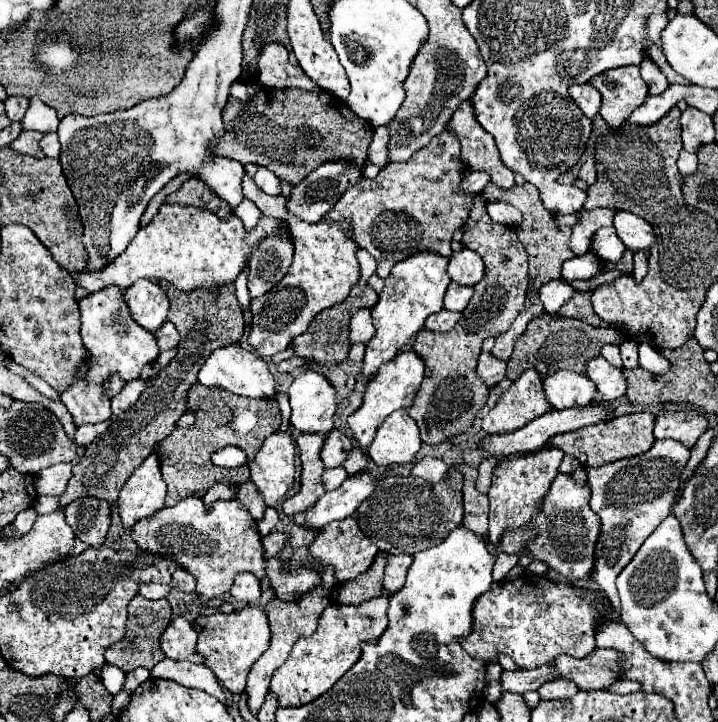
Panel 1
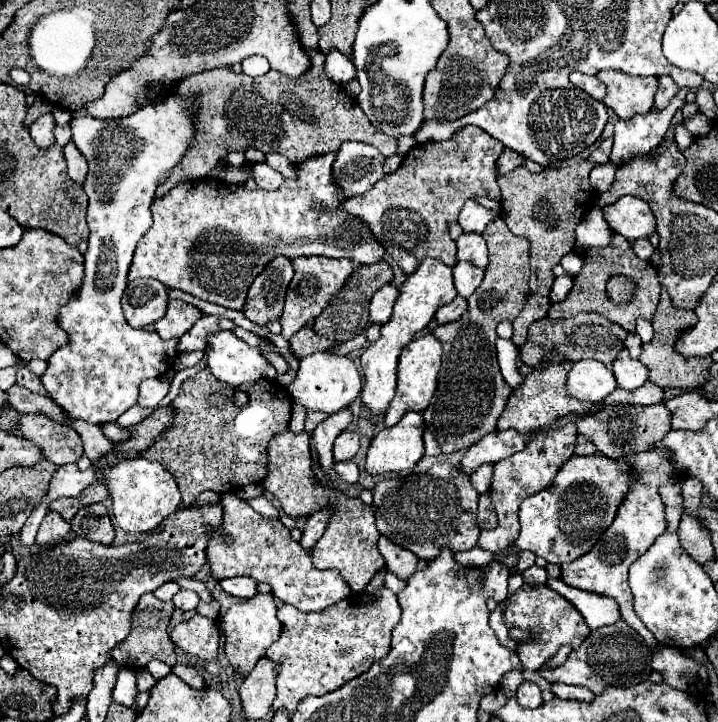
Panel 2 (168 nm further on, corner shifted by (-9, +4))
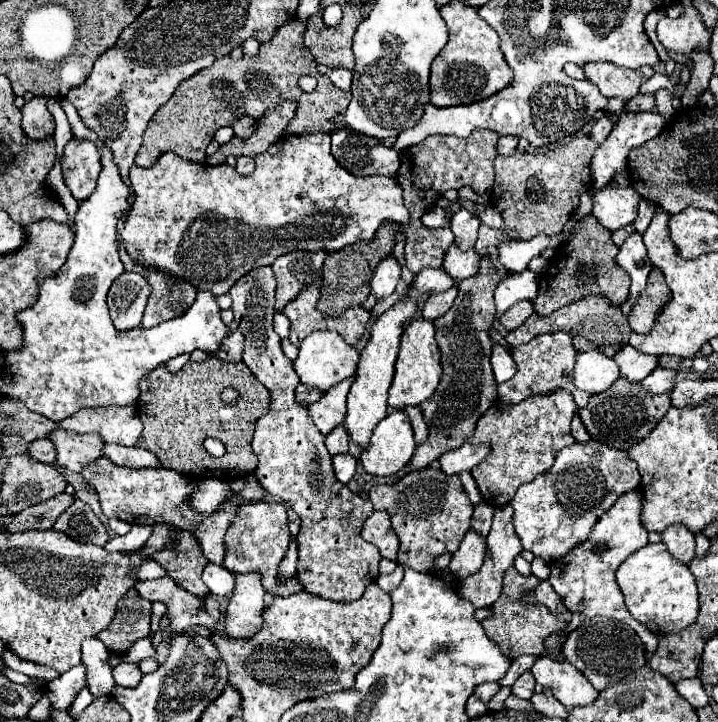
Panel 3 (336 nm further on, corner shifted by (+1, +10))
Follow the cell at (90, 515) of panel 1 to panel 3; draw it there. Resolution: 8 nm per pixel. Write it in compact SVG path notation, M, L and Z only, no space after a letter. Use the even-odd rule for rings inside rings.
M76 500L60 514L60 518L54 524L54 530L64 532L78 542L92 542L98 546L104 546L108 542L106 526L82 500Z

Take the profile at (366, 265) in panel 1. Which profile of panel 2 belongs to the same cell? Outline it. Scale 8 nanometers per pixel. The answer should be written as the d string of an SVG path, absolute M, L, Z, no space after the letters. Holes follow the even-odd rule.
M330 152L294 164L296 178L284 178L282 186L276 190L248 190L244 184L208 182L208 178L174 186L162 198L154 198L150 206L154 222L138 242L128 280L154 278L168 288L188 292L200 300L242 310L250 284L276 256L290 260L300 256L326 256L348 258L358 264L378 262L384 256L382 244L368 232L368 226L364 226L360 218L352 218L352 214L342 208L348 196L344 196L344 190L340 190L332 176L334 158L336 152Z

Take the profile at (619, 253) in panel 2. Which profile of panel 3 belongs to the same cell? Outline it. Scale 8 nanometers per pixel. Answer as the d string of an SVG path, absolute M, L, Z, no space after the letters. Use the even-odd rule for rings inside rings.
M592 214L584 216L578 222L576 234L570 242L562 244L556 254L550 258L550 268L540 274L538 282L538 298L532 302L536 314L546 316L562 306L568 306L584 296L606 296L610 304L620 306L630 294L630 274L616 264L618 246L612 242L612 232L602 228Z

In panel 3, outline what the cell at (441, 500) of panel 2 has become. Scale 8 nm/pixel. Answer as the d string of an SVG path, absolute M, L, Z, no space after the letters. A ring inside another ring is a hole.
M438 468L408 472L396 482L374 484L368 492L374 510L390 514L394 532L400 538L398 562L420 572L432 572L432 560L438 554L456 552L466 530L470 530L472 502L468 500L460 478L448 476Z

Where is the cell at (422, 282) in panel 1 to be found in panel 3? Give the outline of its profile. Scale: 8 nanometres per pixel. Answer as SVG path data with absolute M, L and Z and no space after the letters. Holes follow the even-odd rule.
M422 268L410 288L406 298L400 298L390 310L386 310L374 324L370 330L370 338L364 346L364 350L360 352L360 362L358 362L358 370L356 370L356 378L352 382L350 394L348 394L348 414L344 420L344 426L348 430L348 434L352 436L352 440L358 446L368 444L374 426L386 416L386 396L388 396L388 388L392 384L392 376L394 376L394 362L398 356L398 346L400 346L400 336L404 332L404 324L408 320L412 320L412 316L416 314L418 308L418 300L424 294L430 292L444 292L450 286L454 286L456 282L442 270L442 268Z

